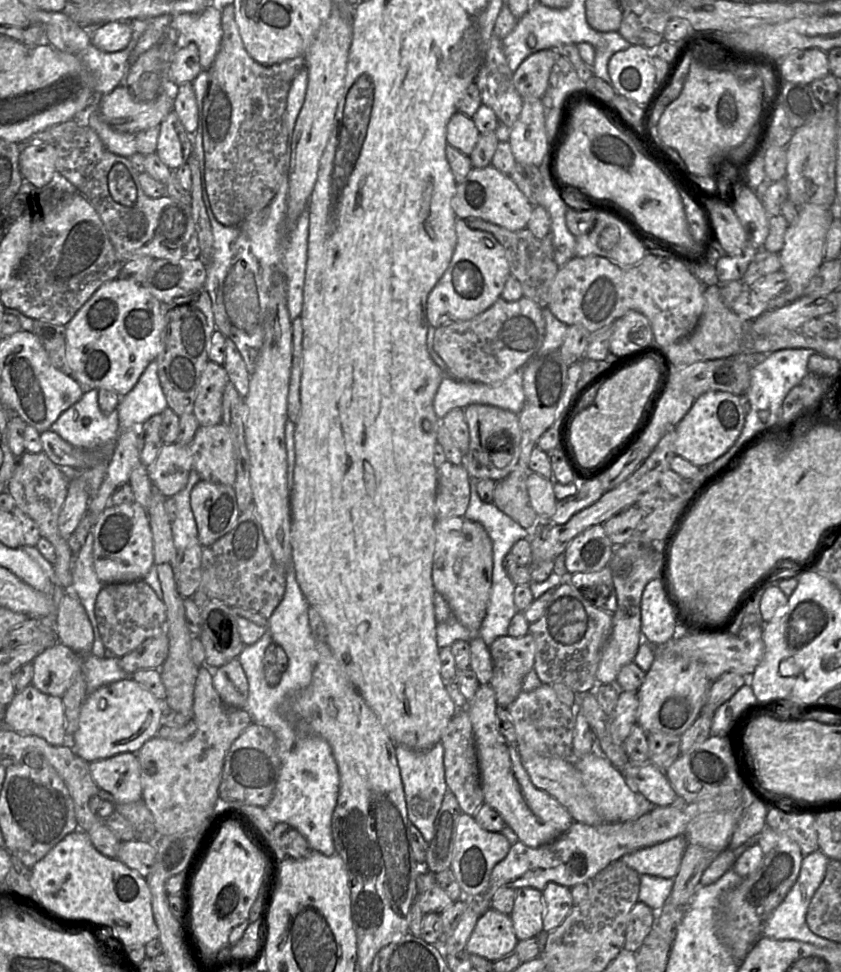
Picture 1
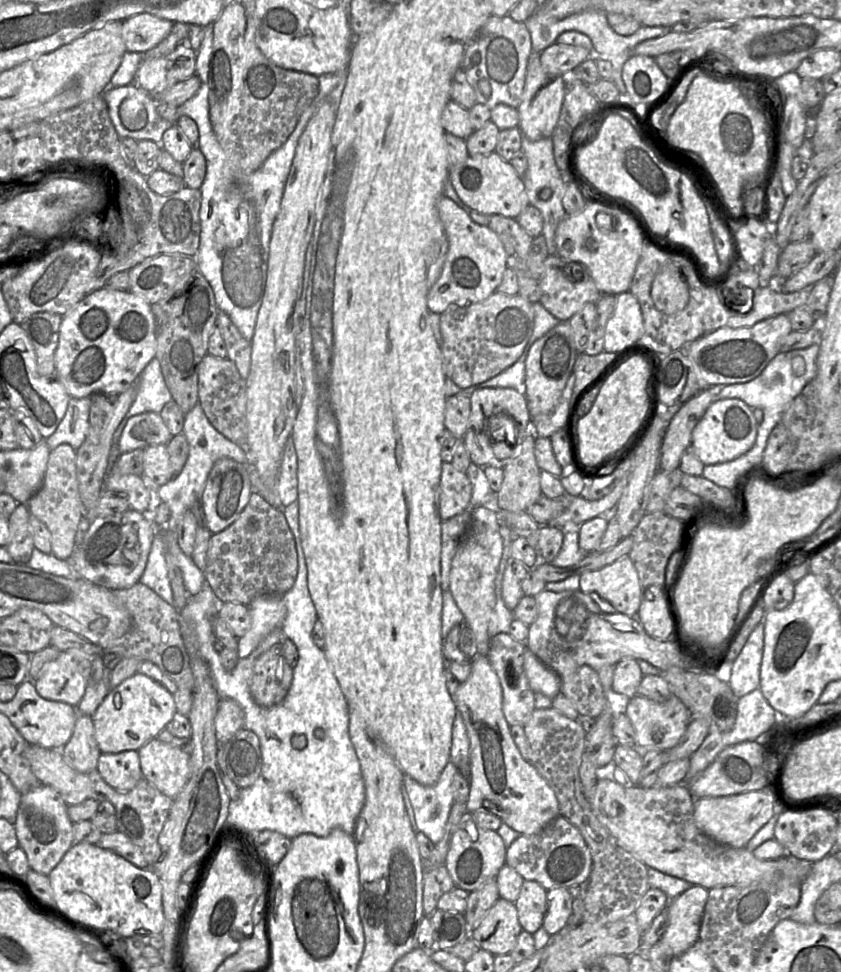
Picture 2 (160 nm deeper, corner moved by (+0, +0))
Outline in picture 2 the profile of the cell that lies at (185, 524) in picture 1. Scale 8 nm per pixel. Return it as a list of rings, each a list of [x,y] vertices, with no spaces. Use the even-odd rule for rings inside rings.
[[[199,403],[185,414],[183,434],[189,445],[188,458],[183,469],[169,482],[155,489],[155,499],[166,503],[170,508],[171,517],[166,527],[171,532],[176,532],[177,524],[185,512],[190,510],[195,503],[201,502],[205,482],[218,459],[227,457],[248,465],[245,451],[213,427]]]

